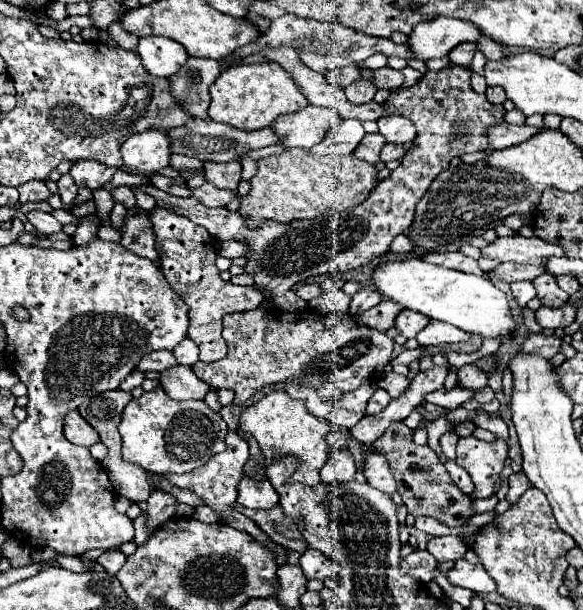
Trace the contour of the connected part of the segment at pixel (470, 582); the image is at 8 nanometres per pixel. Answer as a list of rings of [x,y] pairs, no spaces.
[[[464,558],[458,560],[454,568],[448,572],[448,580],[454,586],[462,586],[480,594],[496,590],[494,580],[490,580],[490,574],[486,572],[486,568],[482,568],[482,564],[470,564]]]

